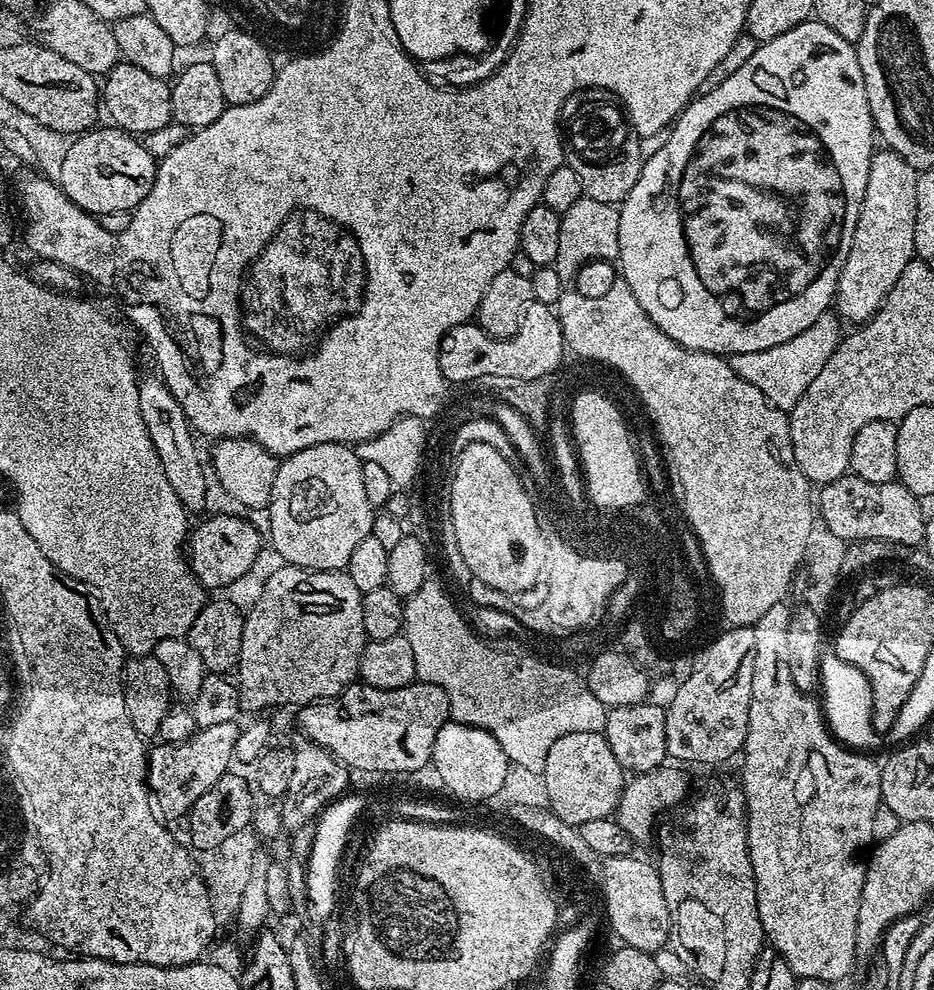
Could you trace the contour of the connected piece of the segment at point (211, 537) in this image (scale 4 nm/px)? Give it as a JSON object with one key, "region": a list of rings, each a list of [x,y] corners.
{"region":[[[212,516],[209,520],[204,520],[200,525],[191,529],[186,541],[186,559],[192,565],[192,573],[196,575],[196,580],[205,590],[212,588],[228,588],[231,584],[236,584],[252,567],[256,564],[256,559],[260,556],[260,532],[248,520],[243,520],[240,516]]]}

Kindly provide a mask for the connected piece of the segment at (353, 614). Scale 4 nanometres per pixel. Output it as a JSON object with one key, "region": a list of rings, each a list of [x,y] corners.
{"region":[[[281,563],[279,565],[280,568],[276,568],[272,573],[268,576],[268,581],[264,584],[264,589],[260,592],[260,597],[256,600],[256,605],[253,606],[252,609],[247,609],[245,618],[244,618],[244,626],[243,626],[243,636],[242,636],[242,650],[239,652],[239,662],[237,664],[236,678],[237,678],[237,688],[239,690],[239,704],[241,711],[243,713],[247,712],[256,712],[252,714],[260,714],[260,712],[266,709],[268,706],[282,706],[284,704],[296,704],[295,706],[303,706],[309,703],[315,703],[322,699],[332,699],[335,696],[340,695],[349,684],[353,683],[357,676],[359,675],[360,669],[360,660],[361,660],[361,652],[364,649],[364,645],[367,644],[367,636],[365,634],[365,627],[362,626],[362,593],[358,590],[358,586],[354,586],[354,582],[350,582],[350,578],[348,577],[347,571],[337,570],[334,572],[313,572],[307,568],[299,568],[298,566],[294,566],[293,564]]]}

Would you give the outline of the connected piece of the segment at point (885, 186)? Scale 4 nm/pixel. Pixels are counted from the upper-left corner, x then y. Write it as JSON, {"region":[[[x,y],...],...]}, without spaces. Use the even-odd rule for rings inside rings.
{"region":[[[873,151],[870,174],[866,178],[866,194],[862,198],[858,222],[854,226],[854,238],[850,242],[850,254],[846,254],[846,266],[842,266],[842,274],[838,278],[836,287],[835,311],[847,323],[849,320],[852,326],[863,324],[879,310],[886,294],[890,294],[894,282],[898,282],[898,278],[902,278],[902,270],[906,270],[906,266],[911,264],[916,256],[914,222],[916,221],[916,178],[918,172],[897,152],[883,151]]]}

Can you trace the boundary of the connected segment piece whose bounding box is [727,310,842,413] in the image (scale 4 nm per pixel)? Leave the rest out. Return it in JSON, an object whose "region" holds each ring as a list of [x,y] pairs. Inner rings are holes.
{"region":[[[835,311],[823,312],[802,334],[794,334],[790,342],[782,342],[778,346],[770,346],[770,350],[754,350],[750,354],[734,354],[727,357],[728,364],[738,374],[738,378],[746,378],[750,386],[758,386],[768,401],[783,412],[791,413],[792,408],[806,394],[806,386],[814,382],[814,377],[826,366],[830,354],[840,344],[842,320]]]}

